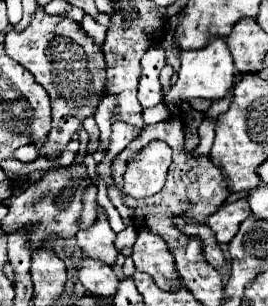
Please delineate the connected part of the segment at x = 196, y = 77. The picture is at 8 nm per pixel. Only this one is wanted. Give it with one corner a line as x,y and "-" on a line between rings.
212,38
210,44
202,50
178,50
180,52
180,62
182,68
178,72
178,82
166,90
164,102
176,102
176,100
188,100
188,98
204,98
204,100
222,100
228,96
228,92
234,86
234,62
230,56
230,50
224,40

